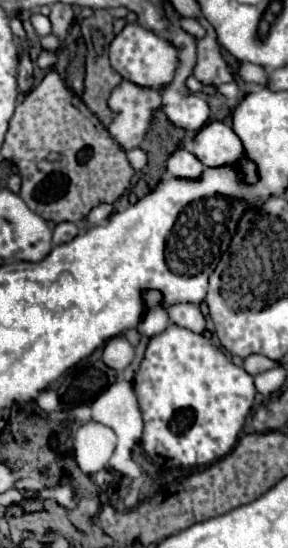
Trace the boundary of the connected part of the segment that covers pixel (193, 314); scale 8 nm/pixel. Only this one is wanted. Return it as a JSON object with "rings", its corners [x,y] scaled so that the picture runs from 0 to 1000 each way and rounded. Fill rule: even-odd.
{"rings":[[[604,553],[597,560],[583,560],[583,575],[597,589],[681,608],[701,608],[715,597],[708,575],[694,571],[694,560],[681,553]]]}

